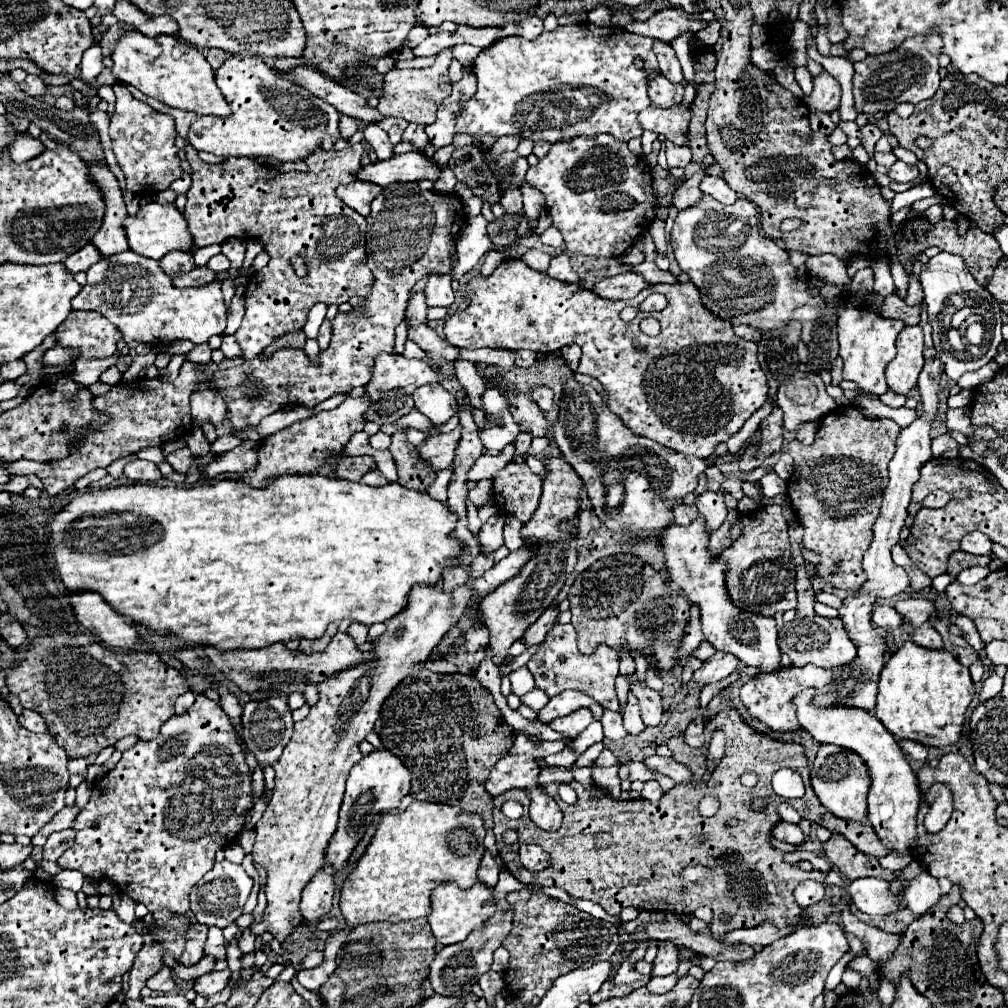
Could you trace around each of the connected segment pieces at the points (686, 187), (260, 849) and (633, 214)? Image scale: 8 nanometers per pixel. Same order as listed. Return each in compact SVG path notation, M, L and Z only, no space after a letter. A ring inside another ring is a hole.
M697 172L691 178L687 178L683 186L677 188L677 192L673 194L673 200L671 200L671 204L677 210L685 210L685 208L689 208L701 200L703 194L699 190L699 182L703 180L703 176L705 176L705 172Z
M537 544L521 546L507 558L499 560L481 578L471 578L453 592L445 592L441 584L415 584L409 592L407 606L387 622L387 630L375 646L379 668L371 664L349 668L347 672L331 676L317 686L319 702L311 706L305 720L293 726L289 744L283 748L281 758L273 764L275 792L255 826L255 846L251 856L253 862L261 864L267 872L267 908L263 912L263 922L251 926L255 936L271 932L279 942L283 942L283 938L293 932L295 916L301 916L301 890L327 864L325 850L337 828L347 774L363 758L359 742L373 730L385 698L405 676L413 674L419 662L429 658L439 640L451 626L455 626L459 616L463 616L475 600L481 600L497 586L517 576L521 568L537 556L537 552Z
M601 134L595 138L573 138L567 142L555 142L545 158L539 160L537 166L529 168L525 180L545 194L545 206L549 216L553 218L553 226L563 234L563 254L555 256L549 264L547 274L559 280L567 280L565 268L571 256L601 256L601 258L617 258L627 248L635 244L635 240L647 232L649 224L655 218L653 194L649 198L651 174L641 168L641 158L631 154L625 142L615 140L613 136Z

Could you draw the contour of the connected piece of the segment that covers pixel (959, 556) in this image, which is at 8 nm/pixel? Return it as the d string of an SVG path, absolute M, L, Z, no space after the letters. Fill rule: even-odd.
M953 552L947 560L947 574L957 578L957 574L965 568L971 568L971 566L987 566L991 562L991 556L971 556L967 552Z

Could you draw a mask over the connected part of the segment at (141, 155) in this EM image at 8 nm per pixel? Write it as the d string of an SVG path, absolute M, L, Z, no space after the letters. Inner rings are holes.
M115 84L113 86L117 102L115 112L111 114L109 122L109 136L113 138L113 152L117 158L117 164L121 166L125 174L125 186L129 192L143 196L155 186L155 192L169 188L169 184L183 174L179 166L177 146L175 146L175 122L169 114L161 114L153 110L147 102L141 102L131 96L131 92Z

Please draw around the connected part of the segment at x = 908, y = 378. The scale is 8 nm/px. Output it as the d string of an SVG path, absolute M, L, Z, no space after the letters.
M905 326L897 336L897 356L887 364L885 378L893 392L909 394L923 368L923 330Z

